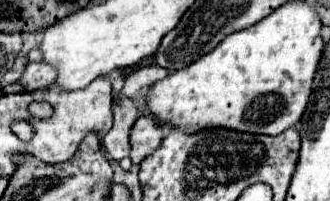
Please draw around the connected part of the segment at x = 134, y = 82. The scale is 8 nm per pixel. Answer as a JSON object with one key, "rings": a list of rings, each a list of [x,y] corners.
{"rings":[[[150,64],[150,66],[142,66],[142,68],[138,68],[136,72],[132,72],[132,74],[126,78],[124,88],[122,88],[120,94],[116,96],[116,104],[120,102],[122,96],[132,98],[132,96],[134,96],[136,92],[140,92],[142,88],[152,86],[154,82],[162,80],[166,74],[168,74],[166,68],[162,68],[162,66],[158,66],[158,64]]]}

